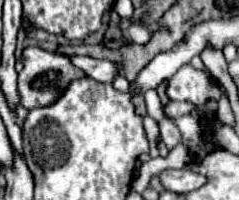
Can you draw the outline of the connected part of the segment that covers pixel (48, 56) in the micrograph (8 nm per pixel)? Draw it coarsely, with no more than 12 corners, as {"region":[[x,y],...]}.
{"region":[[40,46],[22,52],[18,92],[24,108],[52,104],[84,76],[68,56]]}

